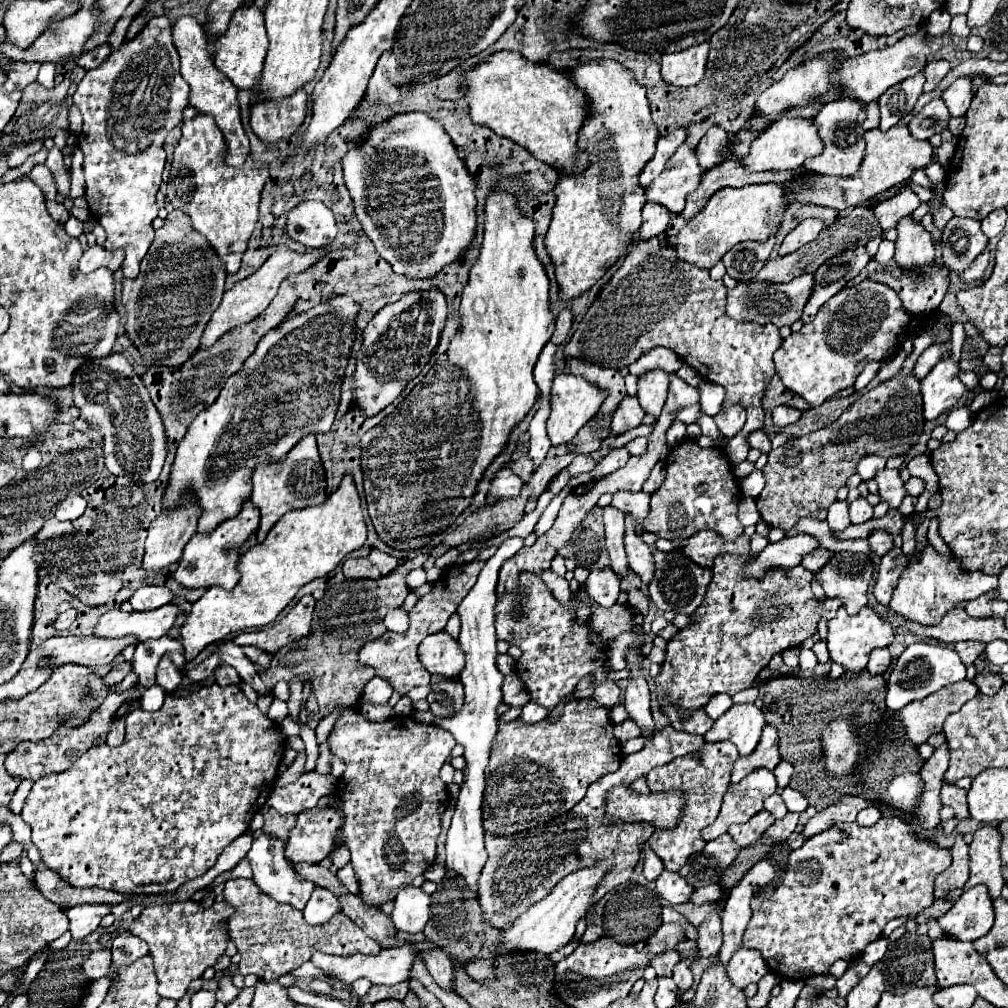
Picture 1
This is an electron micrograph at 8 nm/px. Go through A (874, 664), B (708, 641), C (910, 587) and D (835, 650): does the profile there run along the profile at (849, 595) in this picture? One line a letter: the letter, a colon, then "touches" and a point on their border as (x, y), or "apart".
A: apart
B: touches (835, 598)
C: apart
D: touches (849, 613)

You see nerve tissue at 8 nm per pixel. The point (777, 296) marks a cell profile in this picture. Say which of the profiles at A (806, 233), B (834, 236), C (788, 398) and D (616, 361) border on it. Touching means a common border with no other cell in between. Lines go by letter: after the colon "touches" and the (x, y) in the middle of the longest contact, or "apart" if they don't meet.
A: apart
B: touches (784, 282)
C: apart
D: touches (746, 320)

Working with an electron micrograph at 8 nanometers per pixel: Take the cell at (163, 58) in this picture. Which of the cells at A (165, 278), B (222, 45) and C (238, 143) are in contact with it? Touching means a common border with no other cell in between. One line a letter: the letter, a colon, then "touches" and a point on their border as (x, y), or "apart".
A: touches (139, 270)
B: apart
C: touches (179, 64)

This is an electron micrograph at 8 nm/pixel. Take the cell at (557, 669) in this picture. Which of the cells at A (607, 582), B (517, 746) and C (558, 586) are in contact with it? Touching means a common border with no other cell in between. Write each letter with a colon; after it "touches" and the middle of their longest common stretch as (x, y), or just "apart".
A: touches (602, 605)
B: touches (599, 704)
C: touches (554, 596)

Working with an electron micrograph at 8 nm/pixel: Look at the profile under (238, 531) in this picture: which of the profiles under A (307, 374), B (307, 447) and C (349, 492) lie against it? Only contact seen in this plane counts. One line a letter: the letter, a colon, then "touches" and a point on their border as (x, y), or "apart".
A: touches (226, 520)
B: touches (259, 513)
C: touches (238, 580)

